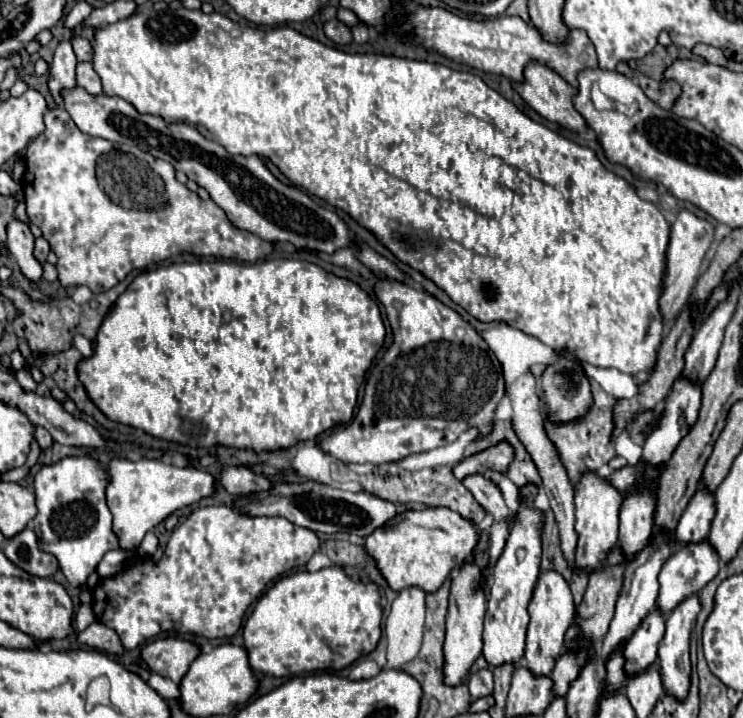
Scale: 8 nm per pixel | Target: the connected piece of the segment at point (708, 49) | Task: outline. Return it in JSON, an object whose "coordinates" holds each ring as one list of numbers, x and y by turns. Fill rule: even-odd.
{"coordinates":[[695,45,695,47,693,47,693,53,699,55,699,57,703,57,705,61,709,61,709,63,713,63,713,65,727,65,725,55,723,55,719,49,711,47,711,45]]}

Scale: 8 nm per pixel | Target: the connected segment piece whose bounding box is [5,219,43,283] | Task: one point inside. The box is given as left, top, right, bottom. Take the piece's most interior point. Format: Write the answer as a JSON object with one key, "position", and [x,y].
{"position":[20,240]}

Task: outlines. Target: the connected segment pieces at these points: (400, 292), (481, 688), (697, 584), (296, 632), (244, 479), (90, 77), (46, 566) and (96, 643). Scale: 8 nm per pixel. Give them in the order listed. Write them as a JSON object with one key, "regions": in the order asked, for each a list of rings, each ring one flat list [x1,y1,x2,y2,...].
{"regions":[[[383,279,375,285,375,293,387,309,387,317,393,329,393,345,371,369,361,407,353,421,341,431,327,435,325,443,321,439,319,449,341,459,343,463,367,461,373,465,381,465,395,463,409,455,419,455,435,447,453,443,459,439,461,433,471,427,479,429,479,437,489,435,493,429,497,403,505,395,505,379,501,363,497,361,489,345,483,341,483,337,457,311,443,305,433,295,427,295,411,285]],[[481,669,477,673,471,673,469,677,469,693,473,699,485,697,493,693,493,671,491,669]],[[707,541,697,545,687,545,675,551,665,563,659,573,659,595,657,595,657,607,661,607,661,615,669,615,679,603,683,603,687,597,699,593,719,571,719,559,717,553,709,547]],[[331,565,315,573,297,571,293,575,279,579,257,601,253,613,249,615,243,629,249,663,253,671,273,677,297,675,303,671,339,671,377,647,381,637,381,617,383,617,381,595,379,587,373,581,367,583,353,581,351,577,347,577,345,569,337,565]],[[225,467,221,473,221,483,231,495,261,493,271,487,271,481,267,477,261,477,247,467]],[[79,63,77,65,77,85,83,87,85,91,89,91,91,95,101,95,103,87,101,87,101,79,95,73,91,63]],[[25,529,19,535,7,539,3,545,3,553,29,575,51,577,57,571,57,559,53,555,41,551,39,539,33,529]],[[93,621,83,633,79,633,77,639,79,639,79,643,85,643,89,647,95,647,99,651,107,651,107,654,120,656,124,652,117,633,99,621]]]}

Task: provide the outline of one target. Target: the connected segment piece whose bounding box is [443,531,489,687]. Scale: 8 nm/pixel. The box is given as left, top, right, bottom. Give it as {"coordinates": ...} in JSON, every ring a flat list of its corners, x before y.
{"coordinates":[[487,531,481,533,481,541,477,547,477,555,473,563,467,563,459,567,457,577,451,583,451,595,449,595,449,613,447,613,447,635,445,635,445,645,443,645,443,675,445,675,445,685,457,687,463,683,463,679,469,675,471,665,477,661,481,655,481,633,483,633,483,619,485,619,485,607,487,607,487,597,483,591,477,589,481,583,481,569,487,565,487,547,489,547,489,535]]}

